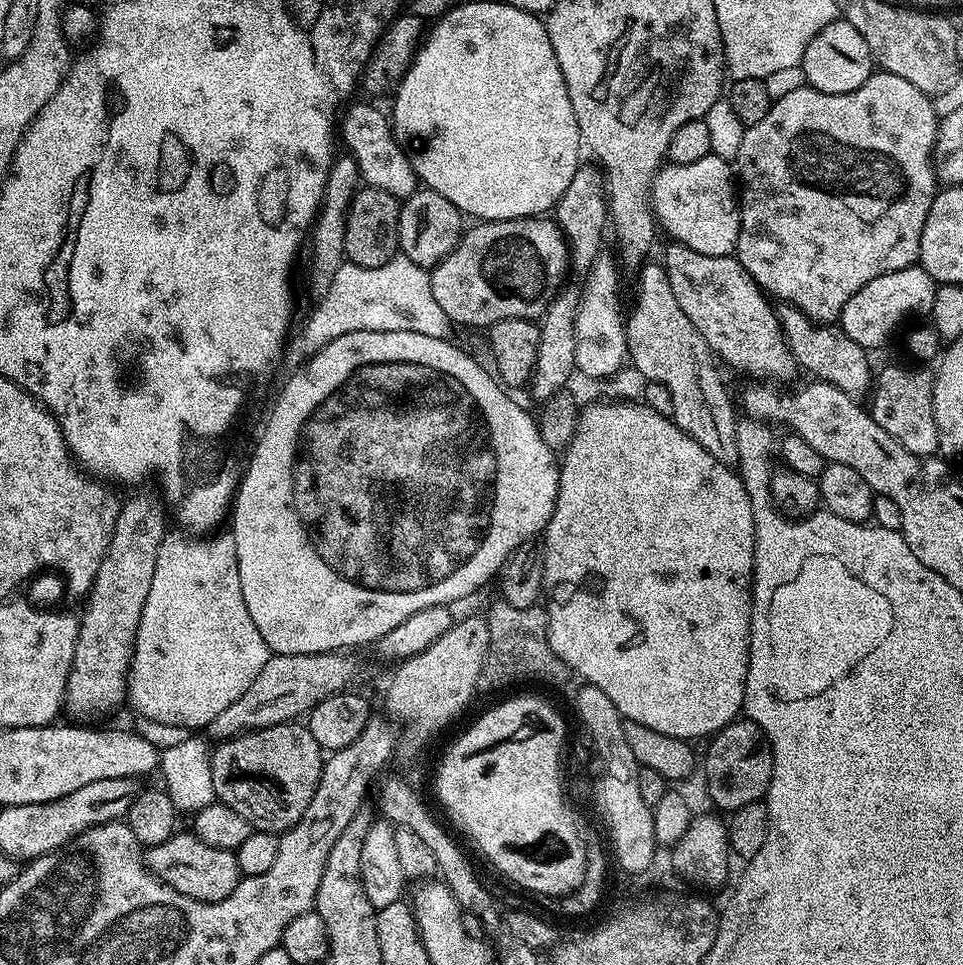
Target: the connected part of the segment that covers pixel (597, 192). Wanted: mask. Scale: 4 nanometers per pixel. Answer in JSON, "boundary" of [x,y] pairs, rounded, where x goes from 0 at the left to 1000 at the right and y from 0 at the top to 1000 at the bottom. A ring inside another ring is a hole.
{"boundary":[[[603,169],[598,175],[596,184],[592,184],[592,193],[579,205],[575,217],[577,233],[584,238],[586,249],[590,252],[590,267],[595,283],[610,284],[617,267],[625,264],[623,252],[627,249],[627,234],[632,231],[631,200],[629,198],[629,183],[618,169]]]}

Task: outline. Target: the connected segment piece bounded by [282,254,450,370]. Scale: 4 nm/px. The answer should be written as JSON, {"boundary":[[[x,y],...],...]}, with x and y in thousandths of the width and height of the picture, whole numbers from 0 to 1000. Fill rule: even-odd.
{"boundary":[[[418,263],[388,278],[357,270],[347,284],[347,292],[343,292],[343,301],[339,301],[339,305],[327,314],[328,320],[321,325],[312,345],[298,353],[293,373],[296,378],[300,377],[300,382],[310,381],[327,365],[347,354],[347,350],[355,350],[355,346],[425,344],[442,346],[445,350],[462,350],[466,347],[465,327],[459,325],[459,317],[455,317],[451,301],[447,301],[445,279],[434,276]]]}

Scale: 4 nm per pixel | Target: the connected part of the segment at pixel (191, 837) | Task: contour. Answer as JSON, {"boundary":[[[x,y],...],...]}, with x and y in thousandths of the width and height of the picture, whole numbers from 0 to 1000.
{"boundary":[[[184,860],[179,863],[177,868],[172,868],[172,873],[157,876],[150,886],[150,893],[159,908],[172,914],[181,922],[185,922],[185,926],[193,926],[193,931],[201,931],[210,935],[226,935],[231,931],[235,931],[235,926],[239,926],[251,910],[242,880],[214,877],[214,873],[207,870],[202,862],[198,860],[192,860],[192,862]]]}

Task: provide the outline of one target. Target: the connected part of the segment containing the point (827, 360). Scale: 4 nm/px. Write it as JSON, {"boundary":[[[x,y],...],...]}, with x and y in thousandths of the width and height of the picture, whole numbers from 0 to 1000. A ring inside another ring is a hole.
{"boundary":[[[811,314],[808,326],[820,367],[834,384],[836,381],[840,385],[840,391],[874,404],[874,408],[885,415],[893,415],[902,409],[908,397],[908,381],[901,378],[902,366],[891,354],[887,354],[887,350],[883,350],[863,335],[840,332],[839,327],[833,325],[833,321],[829,321],[823,315]]]}

